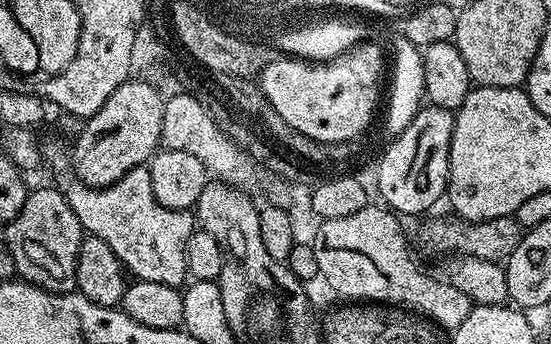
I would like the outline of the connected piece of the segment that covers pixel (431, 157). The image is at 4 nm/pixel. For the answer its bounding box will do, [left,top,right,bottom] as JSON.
[376,104,453,216]

